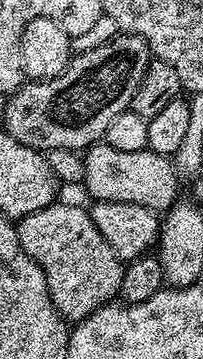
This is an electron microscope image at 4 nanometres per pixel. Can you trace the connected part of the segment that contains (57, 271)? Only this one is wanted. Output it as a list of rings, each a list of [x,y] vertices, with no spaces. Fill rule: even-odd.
[[[54,201],[35,213],[16,220],[19,245],[39,265],[55,309],[70,324],[81,323],[120,292],[125,267],[103,239],[88,210],[73,203]]]

